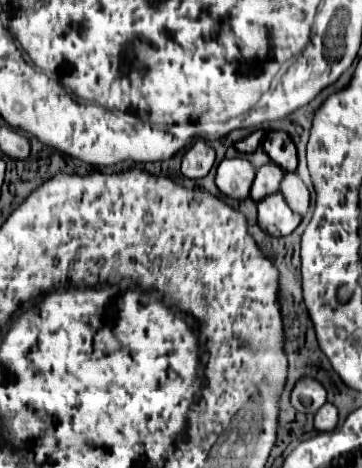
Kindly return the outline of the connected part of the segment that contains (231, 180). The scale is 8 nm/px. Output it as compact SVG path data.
M223 159L217 167L215 183L221 193L233 199L245 199L249 195L251 181L255 177L255 169L247 159Z

